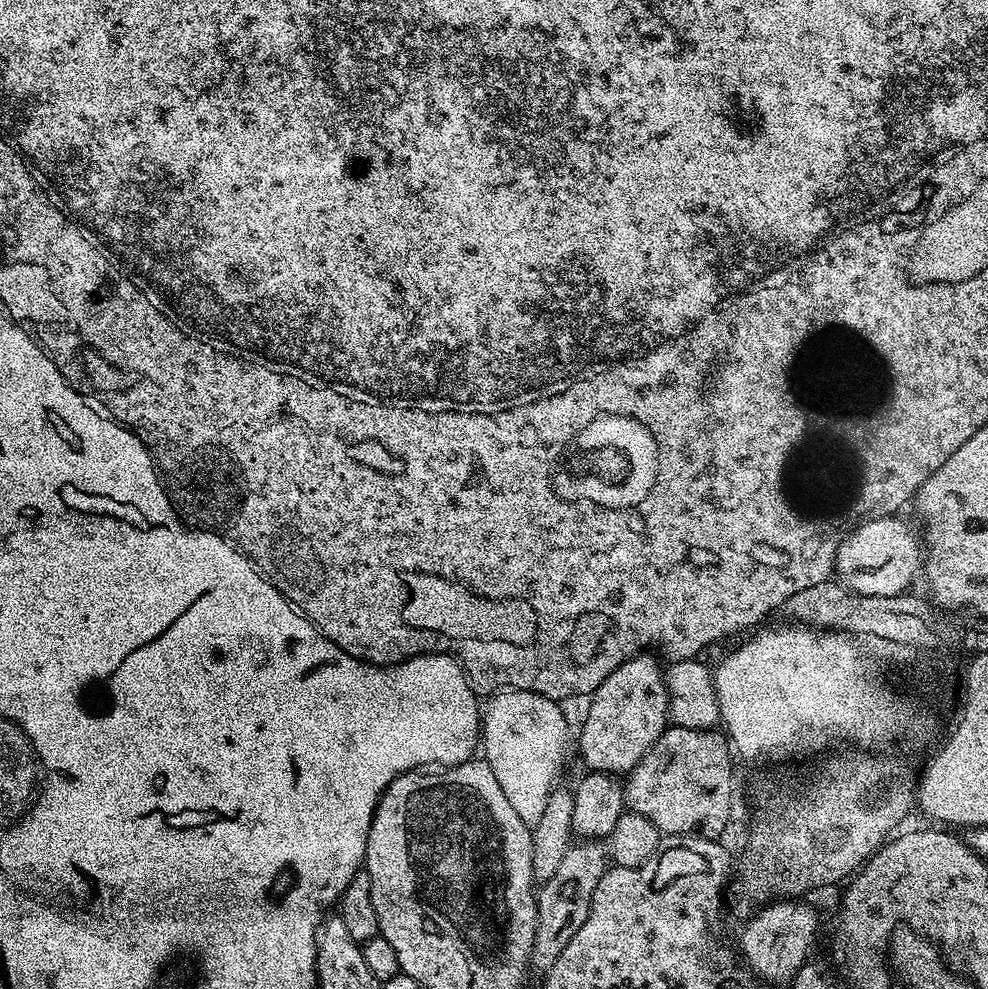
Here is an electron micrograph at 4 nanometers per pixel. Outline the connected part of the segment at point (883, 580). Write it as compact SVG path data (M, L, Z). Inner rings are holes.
M891 515L867 521L851 529L840 541L834 572L837 577L840 575L839 583L847 591L858 596L902 596L909 591L916 572L918 576L916 540L911 530L896 519L900 518Z

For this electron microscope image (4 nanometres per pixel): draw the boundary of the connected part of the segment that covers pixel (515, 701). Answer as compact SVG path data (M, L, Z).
M501 690L491 697L492 700L482 708L482 759L490 766L490 770L494 770L494 778L498 778L498 786L502 786L502 794L506 794L506 799L510 801L510 806L514 806L518 818L522 818L522 822L526 822L530 826L538 822L538 818L542 818L542 813L546 810L546 802L550 799L554 789L557 787L556 779L560 776L560 771L564 768L564 755L568 752L568 720L564 717L564 712L557 701L546 698L537 692L518 692L515 690Z

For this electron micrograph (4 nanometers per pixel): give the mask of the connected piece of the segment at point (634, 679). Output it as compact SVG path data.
M648 654L633 656L618 666L618 670L592 693L587 704L588 713L580 728L580 756L585 769L593 772L631 772L670 724L666 676Z

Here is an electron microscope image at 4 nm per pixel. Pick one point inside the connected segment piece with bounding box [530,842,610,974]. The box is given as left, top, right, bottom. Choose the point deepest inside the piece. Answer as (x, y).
(563, 902)

